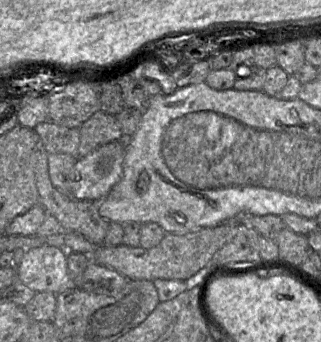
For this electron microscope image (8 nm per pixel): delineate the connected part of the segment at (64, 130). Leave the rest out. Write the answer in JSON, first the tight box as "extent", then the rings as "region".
{"extent":[33,120,79,154],"region":[[[49,120],[33,128],[47,153],[75,154],[79,145],[79,128],[68,128]]]}

